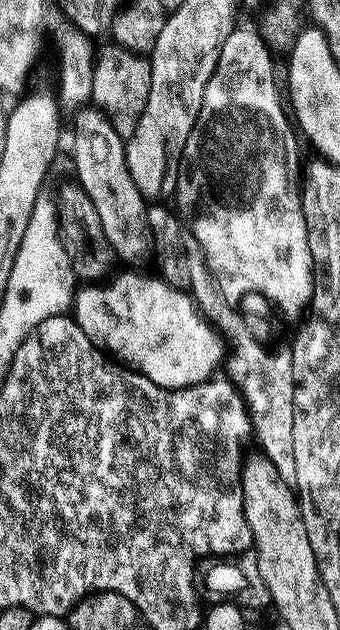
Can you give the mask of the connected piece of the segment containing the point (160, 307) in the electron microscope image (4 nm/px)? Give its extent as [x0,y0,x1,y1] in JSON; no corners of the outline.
[73,270,225,390]

